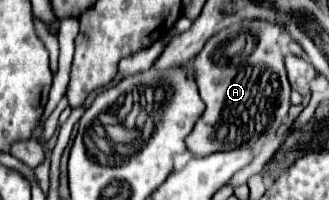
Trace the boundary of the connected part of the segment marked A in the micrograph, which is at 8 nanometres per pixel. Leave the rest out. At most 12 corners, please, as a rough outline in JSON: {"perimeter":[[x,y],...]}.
{"perimeter":[[282,26],[212,36],[194,72],[206,110],[194,156],[282,124]]}

